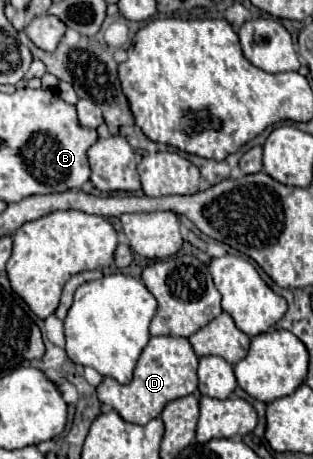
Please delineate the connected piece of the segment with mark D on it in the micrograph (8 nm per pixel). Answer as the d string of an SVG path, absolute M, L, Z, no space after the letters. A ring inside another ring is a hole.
M151 337L143 349L135 371L133 381L127 387L117 387L117 381L105 377L97 387L99 401L113 407L123 421L145 425L151 419L159 417L165 403L191 395L197 389L197 355L185 337Z

